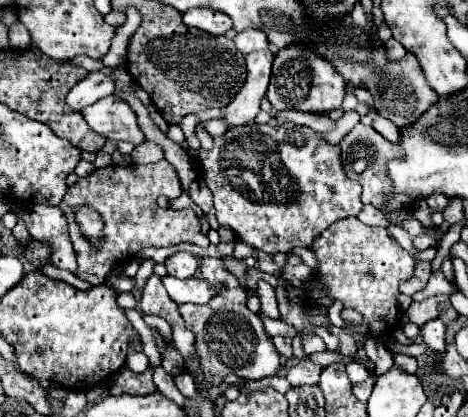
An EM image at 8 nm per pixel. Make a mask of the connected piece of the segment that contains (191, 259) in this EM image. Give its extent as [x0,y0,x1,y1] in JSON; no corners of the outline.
[164,253,198,279]

